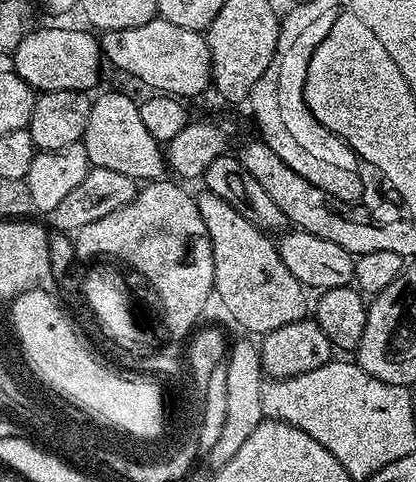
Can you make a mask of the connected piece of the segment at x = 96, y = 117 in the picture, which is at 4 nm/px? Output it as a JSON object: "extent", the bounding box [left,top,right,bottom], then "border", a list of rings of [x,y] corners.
{"extent":[82,94,164,180],"border":[[[103,94],[92,101],[82,143],[92,167],[109,168],[136,180],[159,180],[164,177],[164,147],[153,140],[153,132],[149,132],[141,121],[139,102],[127,94]]]}

